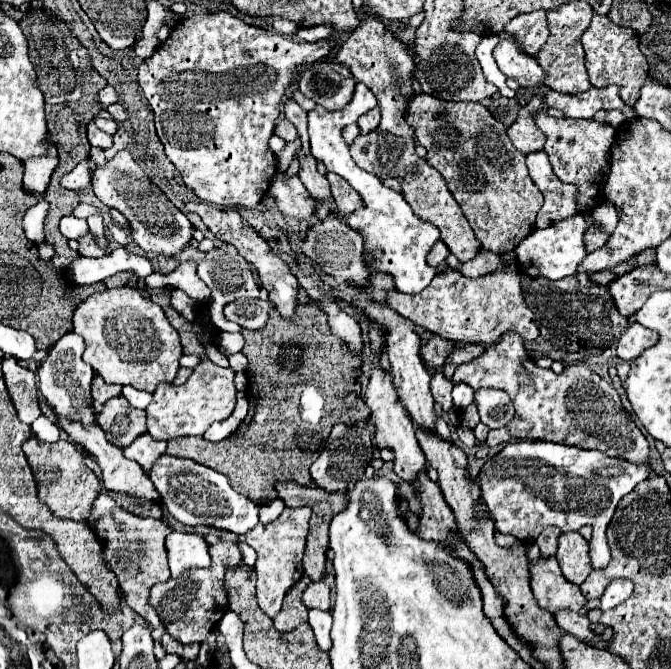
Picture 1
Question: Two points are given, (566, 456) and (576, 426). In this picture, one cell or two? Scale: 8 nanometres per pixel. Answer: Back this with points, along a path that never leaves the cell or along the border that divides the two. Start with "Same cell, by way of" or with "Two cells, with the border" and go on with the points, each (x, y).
Two cells, with the border (508, 444), (515, 443), (517, 440), (547, 441), (579, 447), (580, 449), (598, 450), (610, 457), (627, 459), (632, 463), (648, 464)

